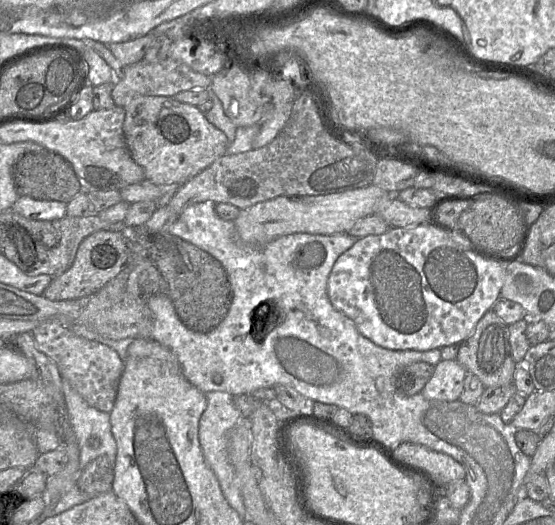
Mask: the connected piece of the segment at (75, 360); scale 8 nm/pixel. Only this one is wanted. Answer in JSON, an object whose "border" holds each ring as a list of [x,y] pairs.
{"border":[[[43,322],[32,330],[37,348],[55,362],[63,379],[92,407],[111,413],[124,370],[124,362],[107,345],[76,335],[67,325]]]}

